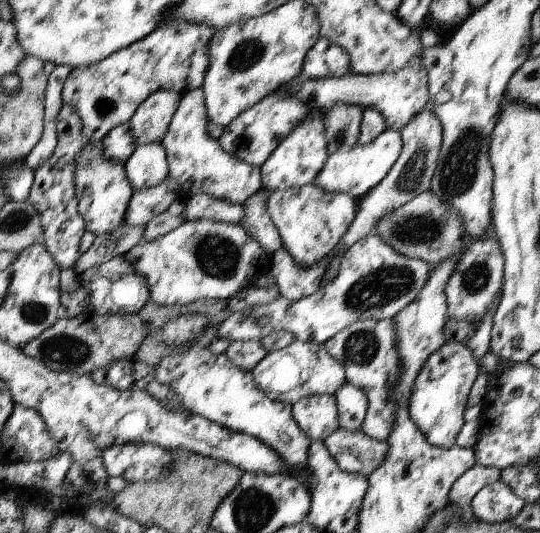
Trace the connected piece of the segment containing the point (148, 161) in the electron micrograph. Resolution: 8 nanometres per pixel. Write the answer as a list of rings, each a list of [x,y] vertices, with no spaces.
[[[162,143],[138,145],[127,158],[125,173],[134,191],[163,183],[169,175],[167,153]]]

